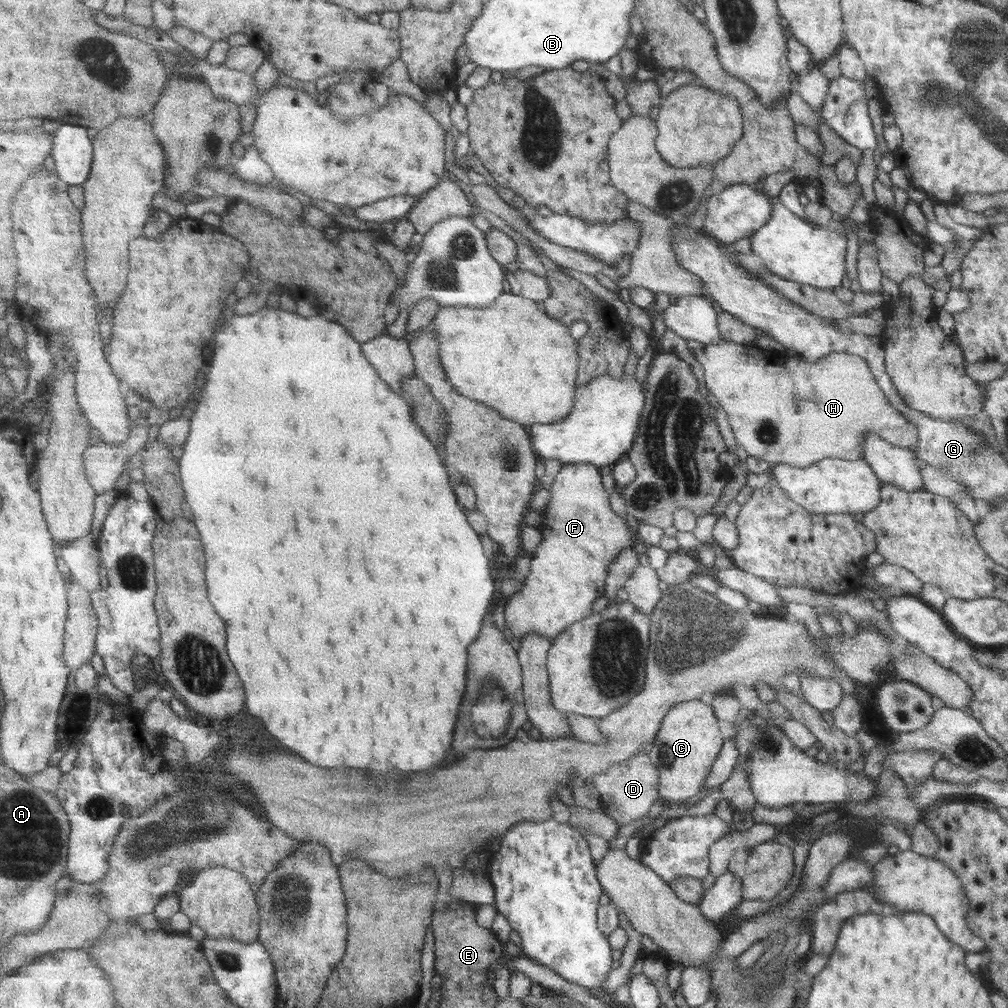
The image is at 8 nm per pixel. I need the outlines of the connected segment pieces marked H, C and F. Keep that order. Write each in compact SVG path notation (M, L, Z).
M723 339L717 342L717 344L701 344L693 340L688 341L687 344L694 358L701 364L701 368L703 368L703 380L705 381L706 389L711 397L715 399L715 403L721 406L721 409L727 413L733 438L736 440L736 444L739 444L745 450L747 456L760 457L770 467L777 463L783 463L799 468L809 466L824 458L863 459L861 443L863 443L865 433L877 434L877 436L886 440L889 444L907 449L915 454L915 443L917 443L917 440L915 440L915 428L913 428L913 424L909 424L895 408L890 406L889 402L886 402L886 398L881 394L873 375L869 372L867 364L859 359L858 356L849 353L828 353L821 356L817 362L811 364L811 362L805 362L805 360L802 360L795 354L788 361L781 358L781 362L777 363L772 358L770 359L768 351L758 349L754 344L735 344L733 341L725 341Z
M695 699L673 706L669 714L665 715L661 729L649 750L652 764L659 769L661 801L677 805L693 798L704 788L705 777L709 775L709 769L722 746L721 732L711 704Z
M567 463L567 465L563 465L563 468L557 473L555 476L555 483L553 487L550 489L551 499L548 503L547 509L543 513L543 520L541 521L540 531L542 534L542 541L537 546L536 552L531 555L530 561L530 573L525 578L521 588L516 593L513 593L506 601L505 605L505 622L506 627L512 632L512 634L522 639L527 634L539 634L539 636L545 636L545 638L549 638L549 640L553 640L557 638L569 625L573 623L583 621L591 617L593 613L593 604L595 604L595 600L597 598L601 598L601 596L606 596L606 580L607 576L609 576L609 571L607 568L611 566L611 564L615 563L615 560L619 558L619 554L623 552L623 550L633 549L633 544L636 544L639 541L639 536L637 532L633 532L629 526L627 526L626 520L624 520L619 514L615 513L613 510L610 495L607 490L605 490L605 486L603 486L603 480L601 480L601 472L599 471L599 467L597 465L591 463Z

